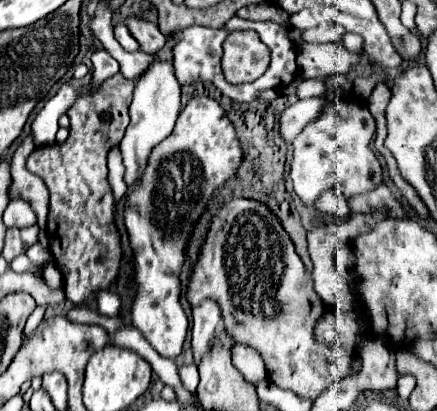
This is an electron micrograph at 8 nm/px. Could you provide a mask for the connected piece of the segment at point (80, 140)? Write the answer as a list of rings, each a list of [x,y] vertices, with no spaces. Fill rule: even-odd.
[[[120,72],[108,80],[102,82],[100,92],[92,96],[82,96],[76,100],[76,104],[68,110],[70,116],[70,136],[64,144],[50,144],[50,146],[38,146],[26,160],[26,168],[40,176],[50,190],[50,214],[48,214],[48,228],[54,228],[54,234],[60,242],[60,258],[54,258],[58,264],[58,270],[64,276],[64,294],[66,300],[74,306],[80,306],[84,302],[94,302],[96,294],[100,290],[108,290],[108,286],[116,280],[120,272],[120,234],[114,224],[114,198],[112,188],[108,184],[108,168],[106,168],[106,156],[108,152],[122,140],[126,126],[130,122],[128,118],[128,106],[132,102],[134,82],[126,80]]]

